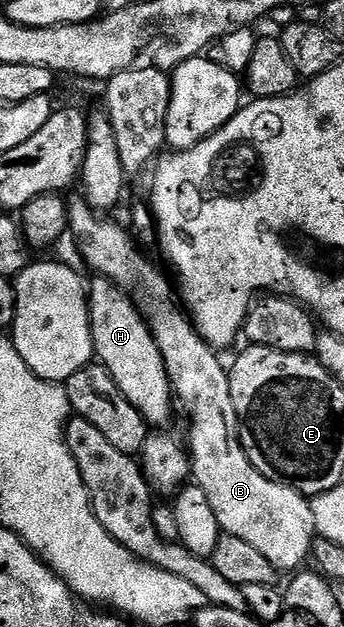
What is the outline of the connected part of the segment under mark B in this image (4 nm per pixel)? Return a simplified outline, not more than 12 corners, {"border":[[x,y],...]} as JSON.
{"border":[[70,199],[95,276],[146,320],[190,414],[192,479],[223,532],[279,572],[311,558],[314,508],[238,439],[227,364],[118,223]]}

